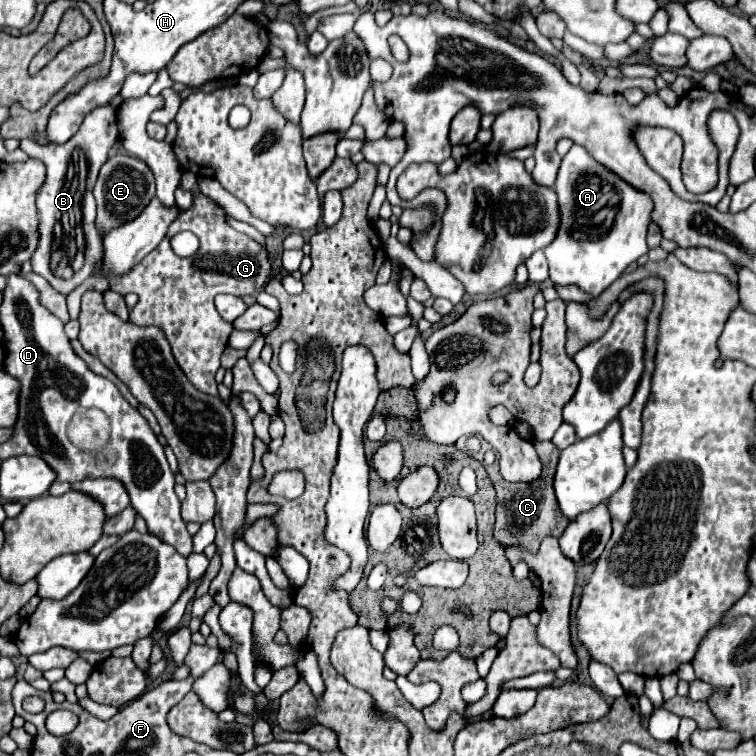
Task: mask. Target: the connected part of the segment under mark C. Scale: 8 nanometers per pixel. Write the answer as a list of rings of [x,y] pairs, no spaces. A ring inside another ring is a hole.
[[[552,441],[548,443],[534,443],[536,451],[542,459],[544,471],[540,475],[540,479],[522,485],[522,483],[508,483],[500,477],[498,471],[488,471],[496,493],[498,493],[498,505],[496,505],[496,531],[494,537],[506,545],[520,545],[524,549],[538,549],[540,541],[546,535],[554,535],[560,537],[568,525],[568,519],[564,519],[564,515],[560,515],[560,507],[556,507],[556,495],[552,491],[552,483],[554,483],[554,473],[556,473],[556,465],[558,465],[558,455],[560,449],[556,449],[556,445]]]

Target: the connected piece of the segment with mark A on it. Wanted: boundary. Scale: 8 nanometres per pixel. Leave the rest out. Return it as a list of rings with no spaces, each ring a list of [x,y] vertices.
[[[572,145],[562,159],[554,191],[558,195],[562,225],[556,231],[556,239],[544,249],[550,261],[550,279],[558,285],[572,283],[592,295],[600,295],[630,263],[648,253],[646,235],[654,209],[652,197],[636,191],[636,187],[624,183],[602,163],[596,163],[582,145]]]

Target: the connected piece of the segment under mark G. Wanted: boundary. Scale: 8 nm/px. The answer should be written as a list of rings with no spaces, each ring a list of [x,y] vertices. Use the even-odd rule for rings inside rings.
[[[198,191],[198,193],[194,193],[192,207],[180,211],[176,221],[168,227],[168,235],[162,239],[162,243],[150,255],[146,255],[146,259],[142,259],[128,275],[124,275],[122,279],[116,279],[112,283],[112,291],[136,293],[138,303],[130,311],[130,321],[136,323],[138,327],[158,327],[166,335],[166,339],[172,347],[172,355],[174,355],[178,367],[188,377],[188,381],[198,391],[204,391],[206,395],[218,397],[214,375],[220,367],[220,355],[228,343],[228,337],[232,333],[233,326],[224,321],[216,311],[214,297],[218,293],[254,295],[256,291],[260,291],[270,281],[270,277],[272,277],[272,265],[270,265],[270,255],[268,255],[266,245],[260,245],[260,243],[256,243],[256,239],[234,231],[226,223],[226,211],[218,203],[214,203],[210,197],[206,197],[204,193]],[[180,231],[192,231],[200,239],[200,249],[192,257],[178,257],[170,247],[172,235],[176,235]]]

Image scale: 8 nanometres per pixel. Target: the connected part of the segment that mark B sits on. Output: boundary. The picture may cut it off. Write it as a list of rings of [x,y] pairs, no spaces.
[[[106,103],[88,113],[78,133],[64,145],[38,145],[30,139],[20,143],[20,149],[26,151],[28,157],[36,157],[46,165],[46,183],[38,191],[36,199],[40,211],[40,243],[32,255],[32,271],[42,275],[58,293],[72,293],[102,261],[104,249],[102,237],[94,227],[96,203],[92,189],[100,167],[118,139],[120,129],[116,127],[116,105]]]

